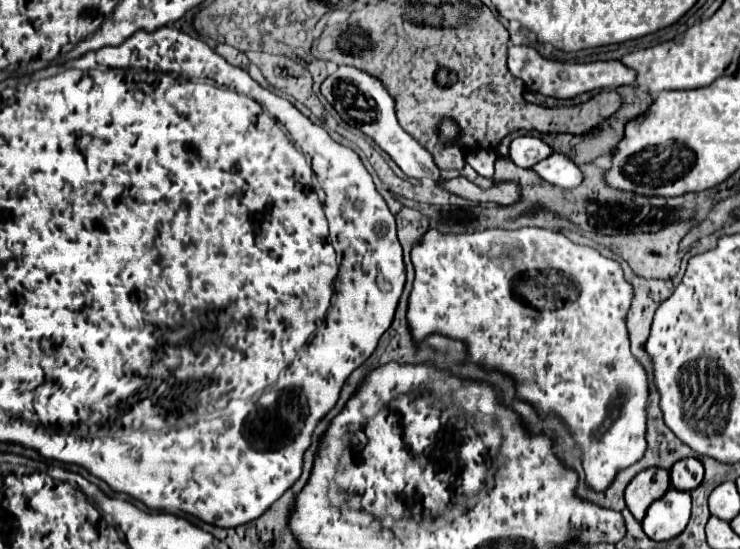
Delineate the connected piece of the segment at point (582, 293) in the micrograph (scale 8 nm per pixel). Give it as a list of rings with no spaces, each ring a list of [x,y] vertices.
[[[430,228],[428,234],[424,234],[424,238],[420,238],[420,242],[416,242],[416,246],[412,248],[412,264],[416,270],[416,280],[414,280],[414,288],[408,296],[406,320],[408,320],[412,340],[416,344],[424,342],[432,334],[442,334],[452,340],[462,340],[468,348],[468,362],[477,362],[484,364],[488,369],[494,368],[504,374],[510,374],[516,384],[516,398],[518,400],[526,400],[528,404],[532,404],[540,418],[556,414],[560,418],[560,422],[564,426],[568,426],[570,436],[582,448],[582,468],[584,468],[586,484],[596,492],[604,492],[612,484],[612,478],[616,478],[616,474],[620,470],[624,470],[624,468],[640,462],[640,458],[644,458],[644,452],[648,448],[644,434],[646,434],[650,390],[648,390],[648,376],[646,376],[644,366],[630,352],[630,338],[628,338],[628,328],[626,328],[626,314],[628,314],[628,306],[632,302],[634,288],[624,278],[624,270],[616,260],[602,256],[596,248],[568,240],[562,232],[552,232],[546,228],[520,228],[520,230],[512,230],[512,232],[508,232],[508,230],[482,230],[482,232],[460,232],[460,234],[454,234],[454,232],[444,234],[436,228]]]

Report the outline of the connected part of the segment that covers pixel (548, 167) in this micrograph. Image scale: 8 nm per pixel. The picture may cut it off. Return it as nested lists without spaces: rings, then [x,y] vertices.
[[[552,154],[532,170],[536,170],[546,182],[560,188],[576,188],[582,182],[582,170],[566,154]]]

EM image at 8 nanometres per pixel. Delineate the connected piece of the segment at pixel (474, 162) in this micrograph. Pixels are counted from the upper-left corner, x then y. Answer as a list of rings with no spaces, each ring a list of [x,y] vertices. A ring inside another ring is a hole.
[[[475,150],[466,154],[466,162],[483,177],[493,178],[497,154],[494,150]]]

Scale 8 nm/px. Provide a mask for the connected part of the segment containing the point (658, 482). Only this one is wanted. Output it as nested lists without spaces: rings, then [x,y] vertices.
[[[648,468],[632,478],[626,488],[626,506],[632,516],[640,522],[648,510],[648,506],[660,500],[670,486],[670,474],[662,468]]]

